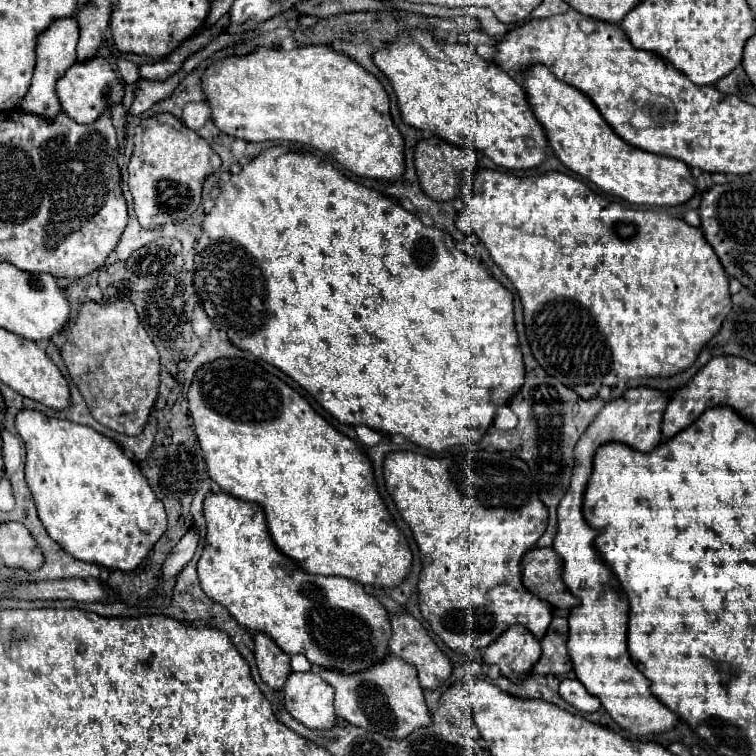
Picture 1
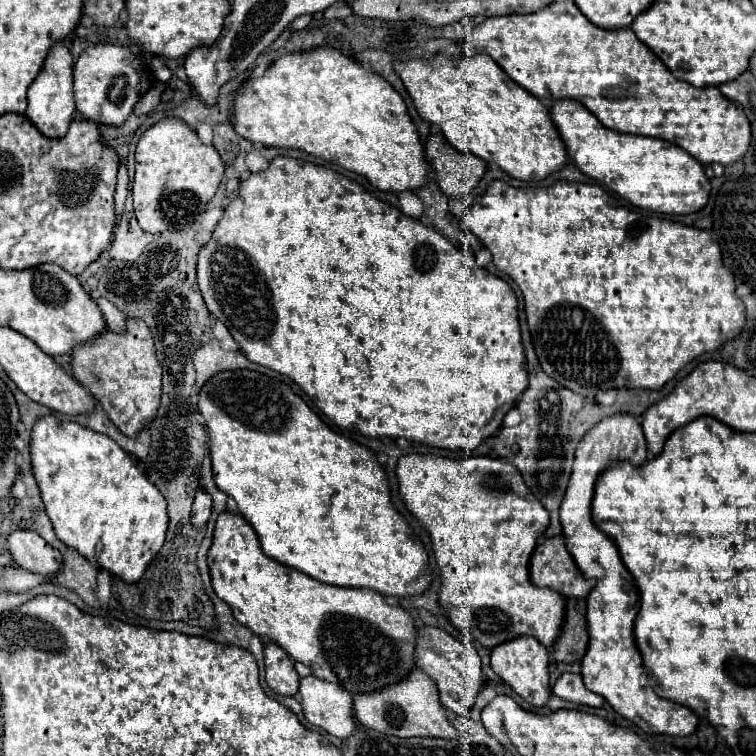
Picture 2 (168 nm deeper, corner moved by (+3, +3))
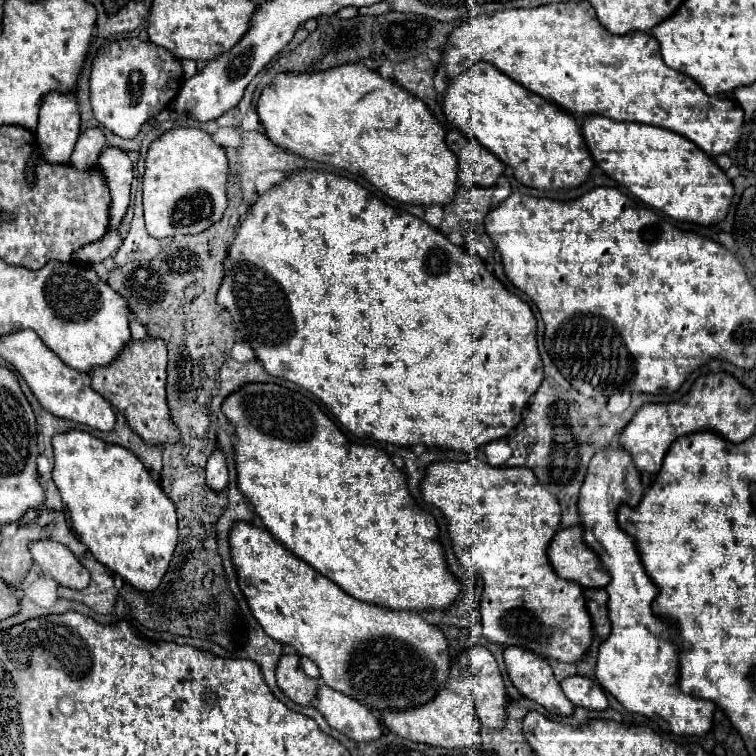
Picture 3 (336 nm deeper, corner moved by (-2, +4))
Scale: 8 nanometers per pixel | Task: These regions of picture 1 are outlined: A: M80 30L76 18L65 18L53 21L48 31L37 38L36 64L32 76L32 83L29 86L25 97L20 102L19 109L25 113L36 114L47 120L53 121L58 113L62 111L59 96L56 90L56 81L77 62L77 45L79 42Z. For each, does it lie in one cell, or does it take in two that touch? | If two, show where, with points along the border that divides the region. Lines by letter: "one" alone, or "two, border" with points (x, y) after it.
A: one

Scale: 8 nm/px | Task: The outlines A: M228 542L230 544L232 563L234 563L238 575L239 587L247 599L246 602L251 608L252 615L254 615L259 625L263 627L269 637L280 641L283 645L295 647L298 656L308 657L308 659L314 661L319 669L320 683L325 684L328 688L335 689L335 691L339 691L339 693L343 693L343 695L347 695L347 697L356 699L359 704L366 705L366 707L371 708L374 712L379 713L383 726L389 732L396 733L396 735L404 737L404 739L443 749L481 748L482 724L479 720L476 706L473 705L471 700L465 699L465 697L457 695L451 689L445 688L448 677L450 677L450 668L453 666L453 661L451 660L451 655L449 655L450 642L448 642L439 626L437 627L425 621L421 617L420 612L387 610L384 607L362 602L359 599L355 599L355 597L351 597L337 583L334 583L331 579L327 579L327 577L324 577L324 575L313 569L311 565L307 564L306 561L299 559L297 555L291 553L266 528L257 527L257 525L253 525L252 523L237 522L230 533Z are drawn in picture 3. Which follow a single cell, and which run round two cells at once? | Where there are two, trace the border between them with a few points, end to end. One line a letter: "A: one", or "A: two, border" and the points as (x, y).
A: two, border (444, 687), (428, 703), (420, 707), (413, 707), (403, 711), (381, 711), (379, 713)

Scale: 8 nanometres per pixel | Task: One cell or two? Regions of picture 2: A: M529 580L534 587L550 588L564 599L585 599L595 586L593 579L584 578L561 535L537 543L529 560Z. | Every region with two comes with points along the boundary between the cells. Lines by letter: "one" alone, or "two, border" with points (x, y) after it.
A: one

